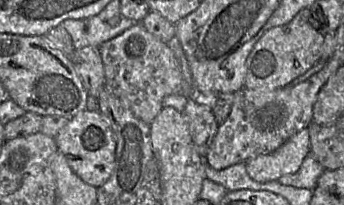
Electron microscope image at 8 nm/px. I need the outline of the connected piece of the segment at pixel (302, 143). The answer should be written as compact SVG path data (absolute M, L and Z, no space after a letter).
M305 128L272 153L260 155L245 163L248 175L255 181L266 183L297 172L304 158L311 153L308 128Z

